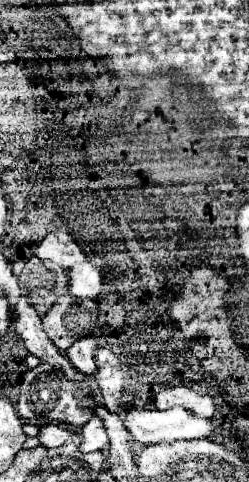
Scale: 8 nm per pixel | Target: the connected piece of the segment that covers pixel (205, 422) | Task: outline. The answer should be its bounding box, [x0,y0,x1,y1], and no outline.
[124,406,214,444]

